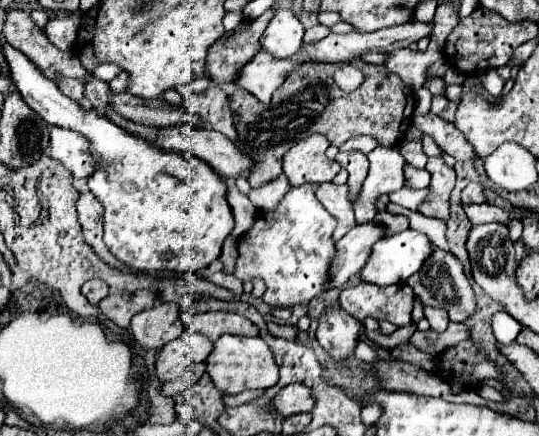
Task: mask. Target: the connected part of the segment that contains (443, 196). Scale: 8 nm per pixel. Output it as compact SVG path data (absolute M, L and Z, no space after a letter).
M428 158L426 170L430 172L430 194L418 206L418 212L428 218L450 216L450 192L456 182L456 174L450 166L444 164L442 158Z

